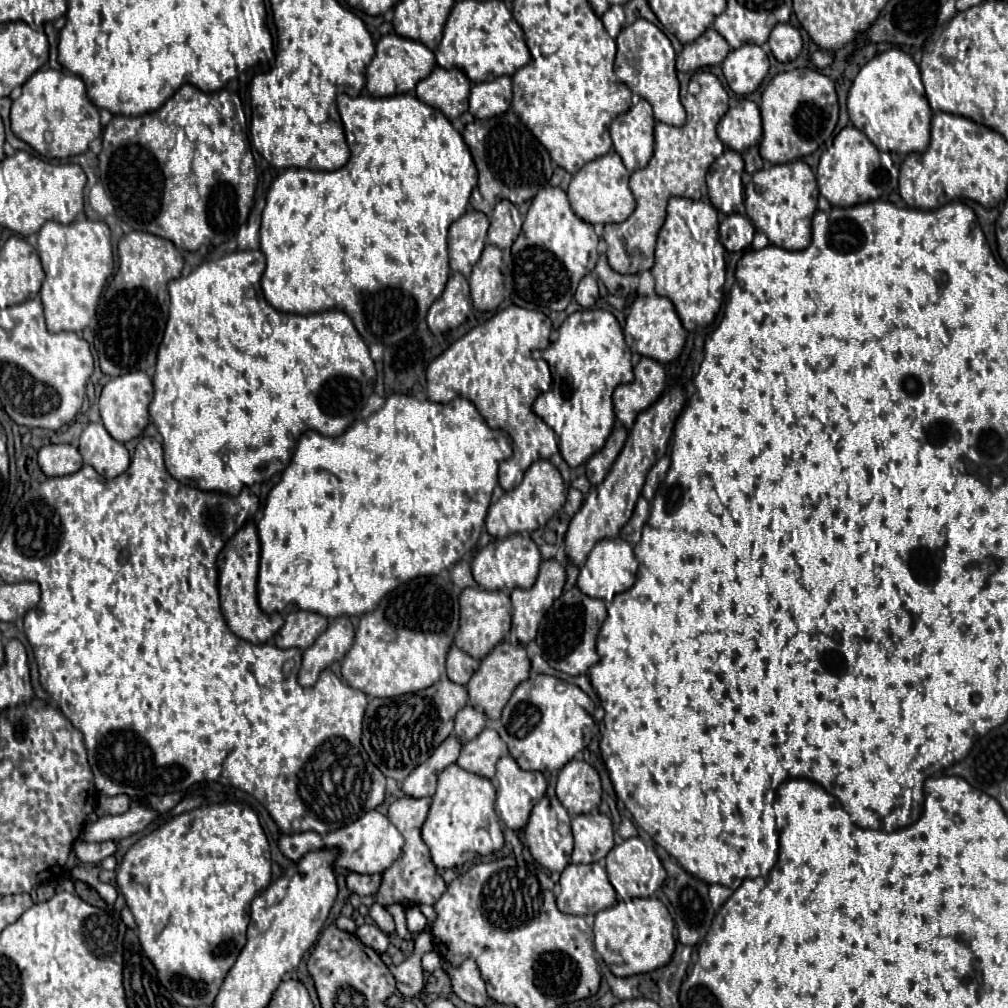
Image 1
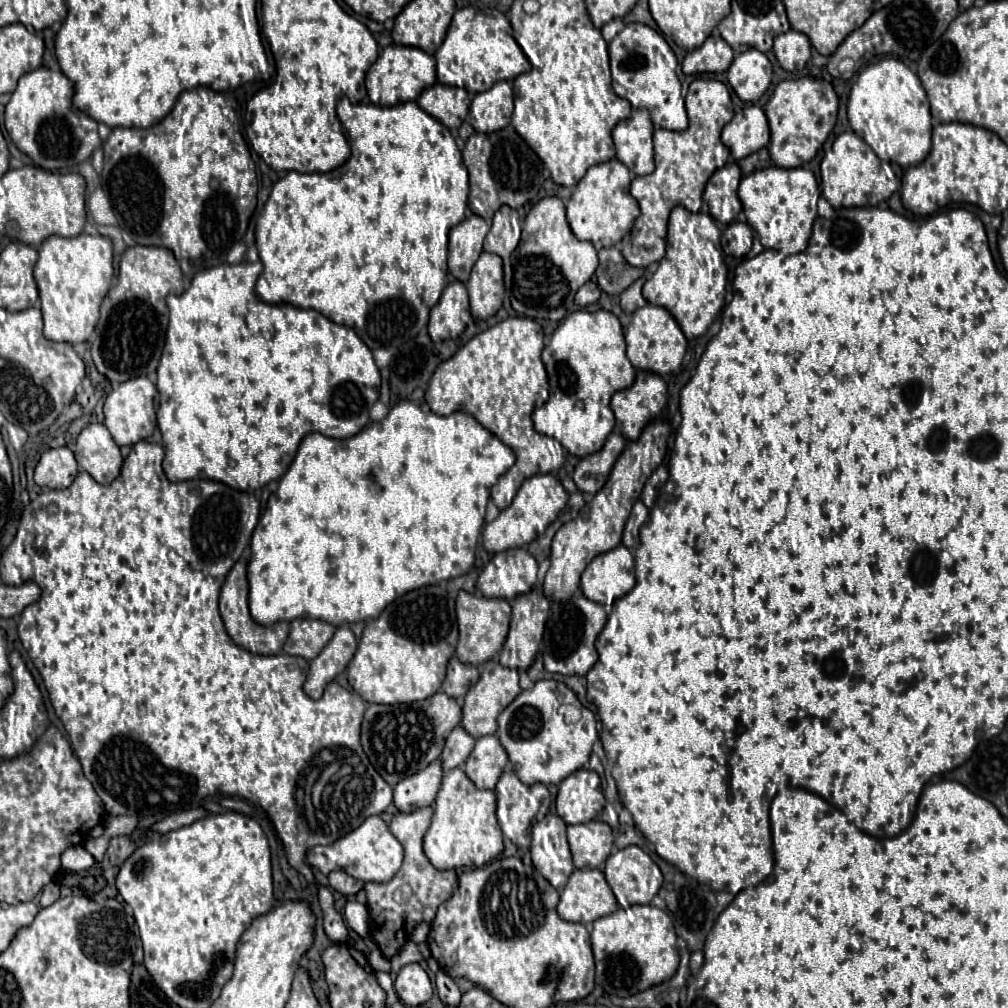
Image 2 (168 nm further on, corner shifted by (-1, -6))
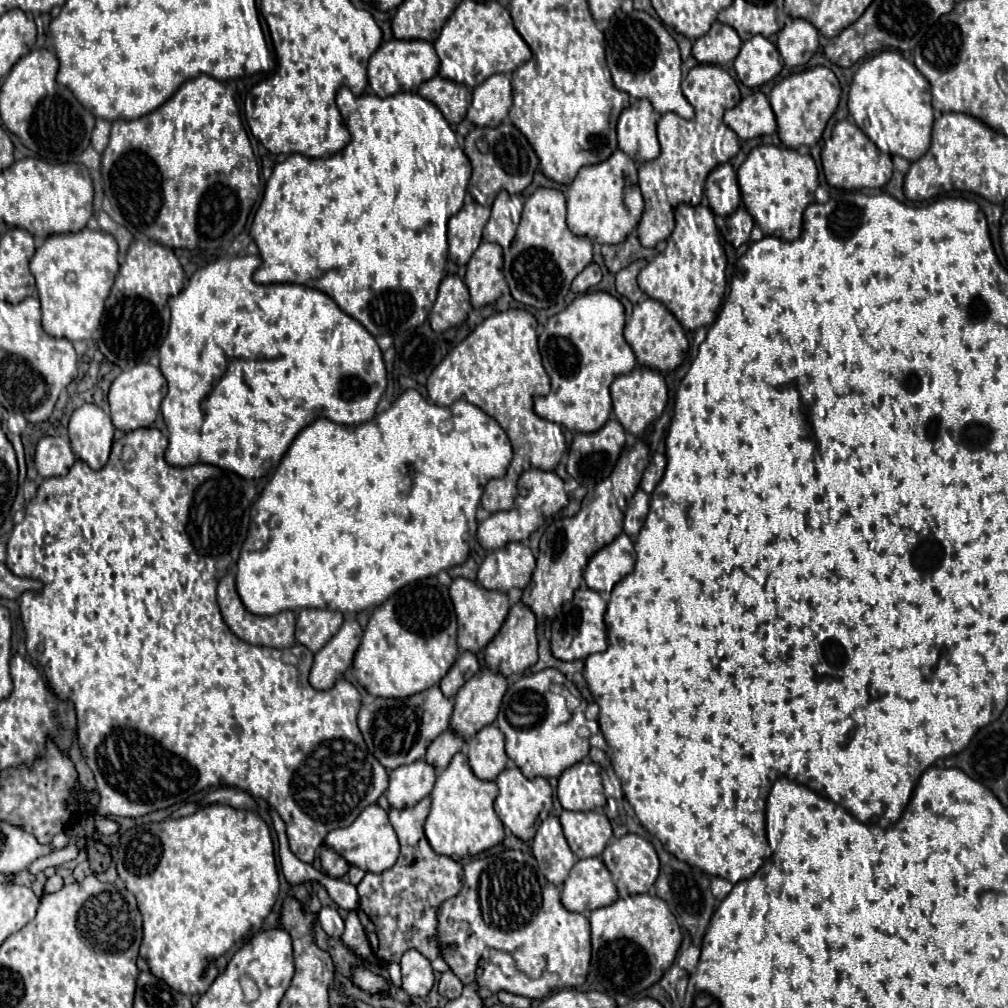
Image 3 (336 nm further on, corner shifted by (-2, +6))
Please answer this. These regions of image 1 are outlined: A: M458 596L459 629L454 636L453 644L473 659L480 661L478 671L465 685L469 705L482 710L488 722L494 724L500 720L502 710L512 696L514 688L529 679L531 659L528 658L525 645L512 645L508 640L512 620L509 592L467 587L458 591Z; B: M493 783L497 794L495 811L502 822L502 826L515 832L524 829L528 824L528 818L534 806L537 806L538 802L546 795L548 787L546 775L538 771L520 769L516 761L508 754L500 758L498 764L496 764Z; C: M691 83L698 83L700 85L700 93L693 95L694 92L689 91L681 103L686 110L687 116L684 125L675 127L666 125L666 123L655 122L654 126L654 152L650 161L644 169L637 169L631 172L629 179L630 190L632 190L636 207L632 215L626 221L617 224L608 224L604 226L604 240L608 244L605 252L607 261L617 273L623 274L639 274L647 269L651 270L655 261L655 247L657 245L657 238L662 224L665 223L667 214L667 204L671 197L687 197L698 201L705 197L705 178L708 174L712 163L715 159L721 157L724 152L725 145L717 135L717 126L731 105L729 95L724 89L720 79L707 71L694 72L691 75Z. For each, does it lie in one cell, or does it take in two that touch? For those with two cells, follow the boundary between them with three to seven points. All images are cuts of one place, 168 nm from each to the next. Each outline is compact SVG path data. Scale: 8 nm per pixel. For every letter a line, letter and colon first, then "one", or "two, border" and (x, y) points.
A: two, border (507, 639), (500, 641), (479, 660)
B: one
C: one

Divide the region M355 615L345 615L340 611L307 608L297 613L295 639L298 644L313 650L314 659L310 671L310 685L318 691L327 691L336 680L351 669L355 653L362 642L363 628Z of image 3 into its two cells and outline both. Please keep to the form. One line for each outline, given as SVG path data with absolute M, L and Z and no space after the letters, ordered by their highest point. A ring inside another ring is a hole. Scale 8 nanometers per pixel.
M307 608L297 613L295 639L315 654L322 649L344 624L345 614L340 611Z
M346 615L341 629L314 655L310 671L310 685L318 691L327 691L336 680L351 669L355 653L362 642L363 628L355 615Z

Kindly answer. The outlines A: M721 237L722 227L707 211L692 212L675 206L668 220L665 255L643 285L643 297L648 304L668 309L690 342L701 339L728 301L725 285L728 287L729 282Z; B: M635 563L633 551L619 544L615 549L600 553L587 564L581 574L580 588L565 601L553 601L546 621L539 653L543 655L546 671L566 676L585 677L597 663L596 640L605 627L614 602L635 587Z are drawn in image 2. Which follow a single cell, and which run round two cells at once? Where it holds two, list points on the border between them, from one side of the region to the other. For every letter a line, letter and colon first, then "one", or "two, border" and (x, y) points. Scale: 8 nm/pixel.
A: one
B: two, border (579, 588), (584, 596), (608, 609)

